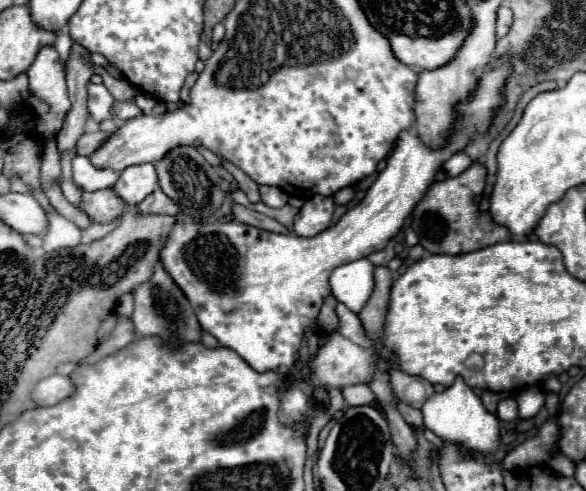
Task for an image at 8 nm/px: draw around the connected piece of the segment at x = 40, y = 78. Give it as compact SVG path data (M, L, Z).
M42 46L36 60L28 68L30 90L50 104L50 112L38 118L38 132L46 138L56 136L62 128L64 116L70 110L70 98L66 88L66 74L54 46Z

